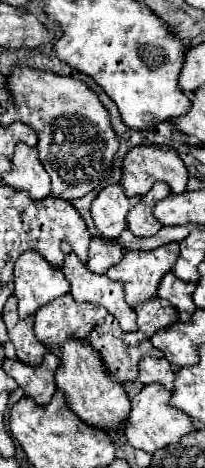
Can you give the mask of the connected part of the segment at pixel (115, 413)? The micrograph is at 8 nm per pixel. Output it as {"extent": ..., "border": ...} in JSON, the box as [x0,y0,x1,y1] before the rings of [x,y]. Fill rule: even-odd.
{"extent":[54,340,130,432],"border":[[[66,340],[66,344],[60,348],[60,368],[54,378],[56,386],[66,394],[68,406],[82,418],[82,422],[106,432],[122,430],[122,424],[130,412],[130,400],[122,384],[118,384],[118,380],[114,380],[114,376],[102,368],[102,356],[90,348],[88,340]]]}

